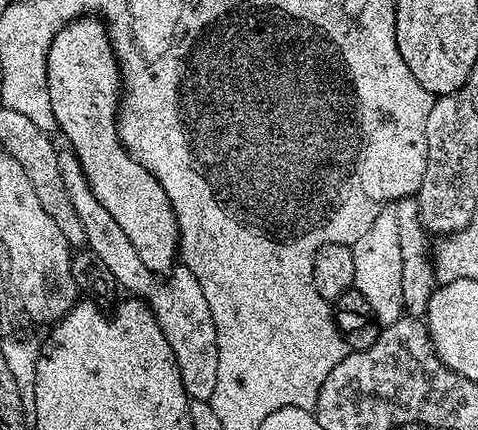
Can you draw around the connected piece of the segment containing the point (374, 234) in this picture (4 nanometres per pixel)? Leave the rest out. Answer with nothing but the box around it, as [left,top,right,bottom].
[353,203,404,326]

